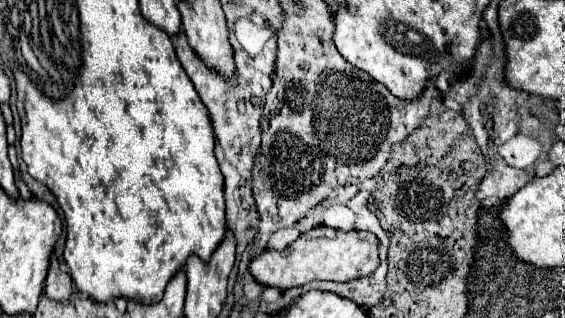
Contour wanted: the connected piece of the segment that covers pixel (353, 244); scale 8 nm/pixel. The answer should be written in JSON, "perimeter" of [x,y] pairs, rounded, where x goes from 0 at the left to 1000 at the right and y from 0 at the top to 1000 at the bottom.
{"perimeter":[[[558,714],[543,733],[533,733],[526,758],[519,758],[515,770],[508,770],[501,789],[490,783],[469,783],[462,802],[448,808],[441,827],[441,858],[448,865],[448,877],[469,903],[490,903],[497,915],[515,909],[515,903],[533,903],[540,890],[561,884],[561,877],[575,877],[575,884],[621,884],[621,877],[635,877],[642,865],[653,865],[657,852],[664,852],[671,833],[667,814],[667,745],[653,726],[600,726],[600,720],[586,720],[586,714]]]}

